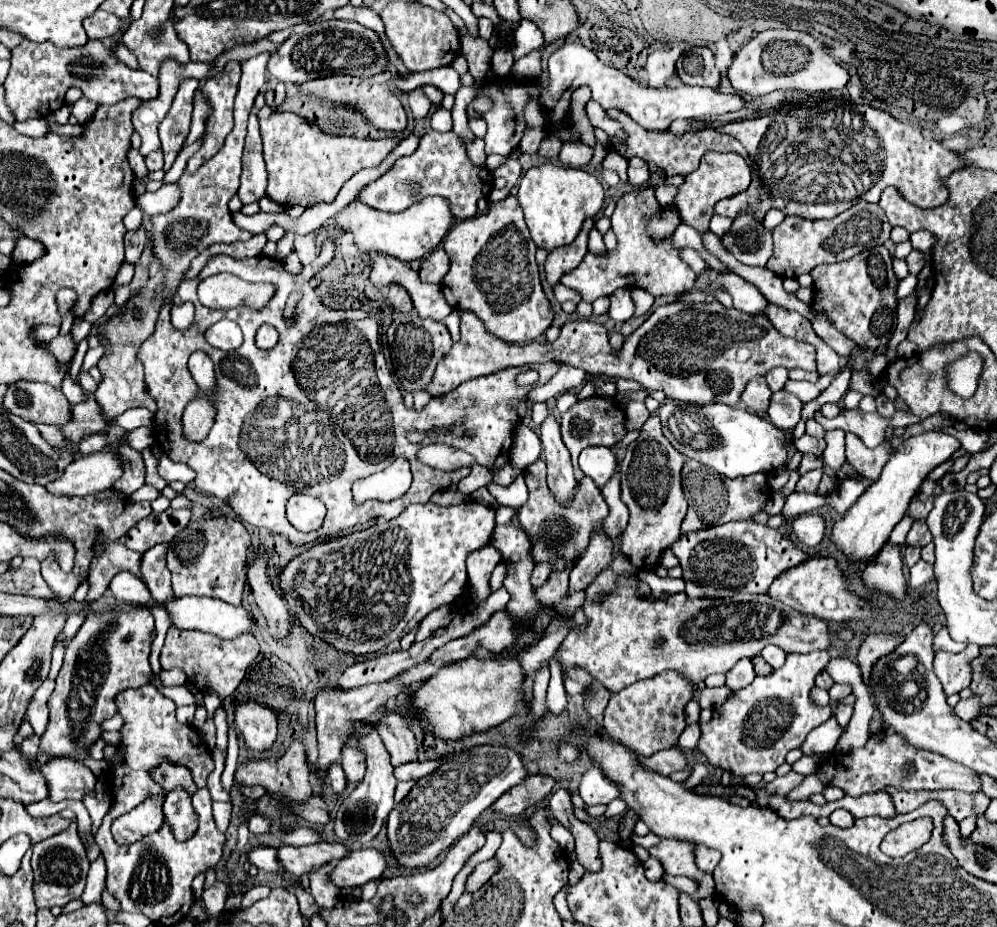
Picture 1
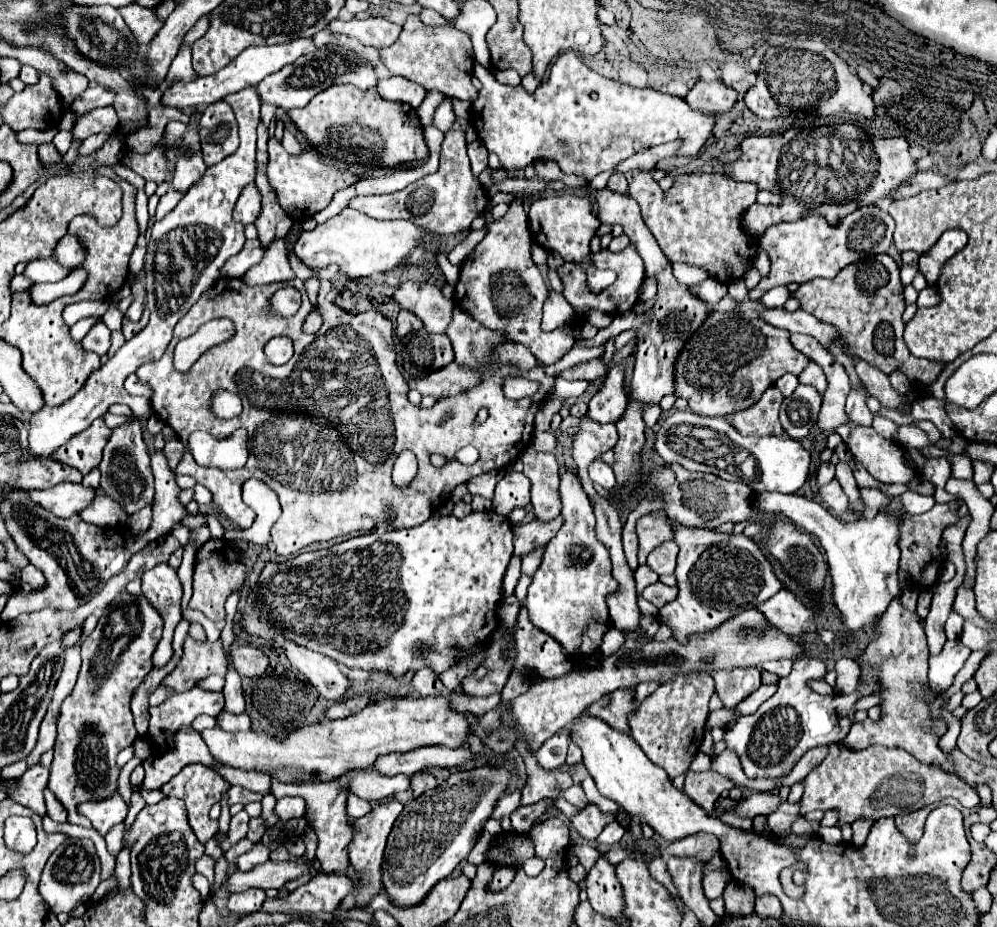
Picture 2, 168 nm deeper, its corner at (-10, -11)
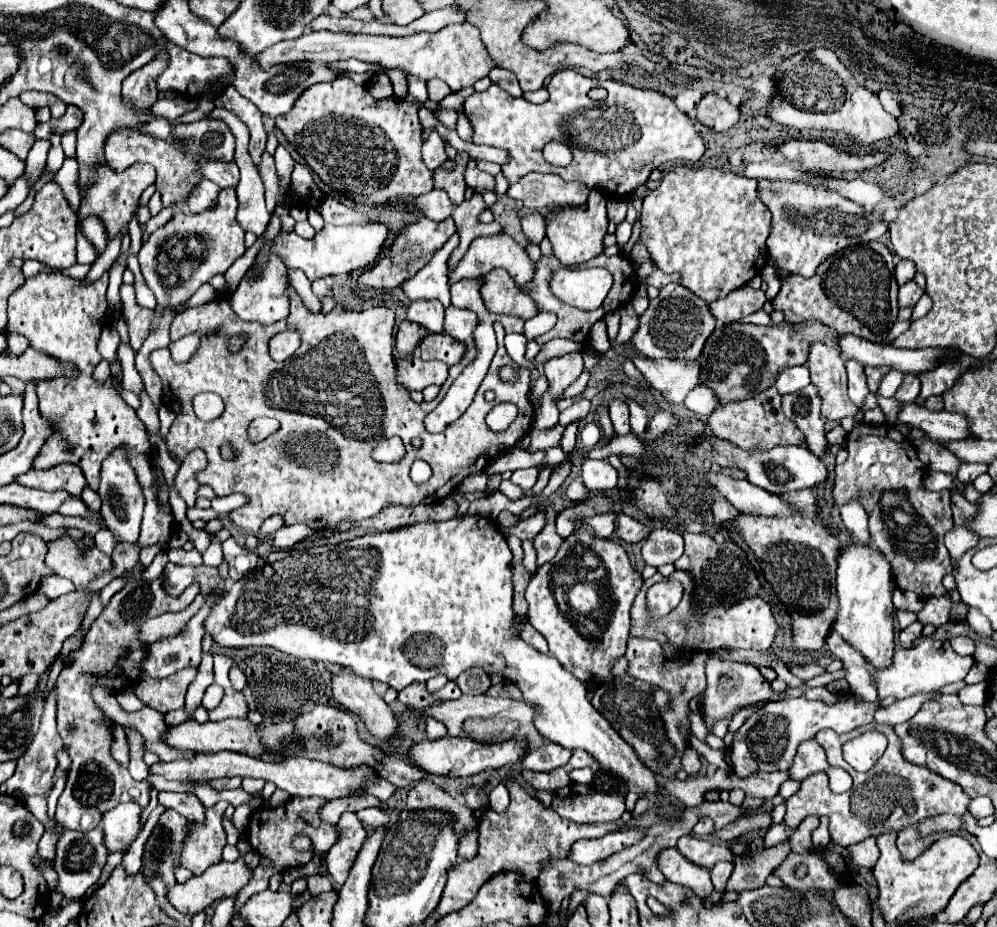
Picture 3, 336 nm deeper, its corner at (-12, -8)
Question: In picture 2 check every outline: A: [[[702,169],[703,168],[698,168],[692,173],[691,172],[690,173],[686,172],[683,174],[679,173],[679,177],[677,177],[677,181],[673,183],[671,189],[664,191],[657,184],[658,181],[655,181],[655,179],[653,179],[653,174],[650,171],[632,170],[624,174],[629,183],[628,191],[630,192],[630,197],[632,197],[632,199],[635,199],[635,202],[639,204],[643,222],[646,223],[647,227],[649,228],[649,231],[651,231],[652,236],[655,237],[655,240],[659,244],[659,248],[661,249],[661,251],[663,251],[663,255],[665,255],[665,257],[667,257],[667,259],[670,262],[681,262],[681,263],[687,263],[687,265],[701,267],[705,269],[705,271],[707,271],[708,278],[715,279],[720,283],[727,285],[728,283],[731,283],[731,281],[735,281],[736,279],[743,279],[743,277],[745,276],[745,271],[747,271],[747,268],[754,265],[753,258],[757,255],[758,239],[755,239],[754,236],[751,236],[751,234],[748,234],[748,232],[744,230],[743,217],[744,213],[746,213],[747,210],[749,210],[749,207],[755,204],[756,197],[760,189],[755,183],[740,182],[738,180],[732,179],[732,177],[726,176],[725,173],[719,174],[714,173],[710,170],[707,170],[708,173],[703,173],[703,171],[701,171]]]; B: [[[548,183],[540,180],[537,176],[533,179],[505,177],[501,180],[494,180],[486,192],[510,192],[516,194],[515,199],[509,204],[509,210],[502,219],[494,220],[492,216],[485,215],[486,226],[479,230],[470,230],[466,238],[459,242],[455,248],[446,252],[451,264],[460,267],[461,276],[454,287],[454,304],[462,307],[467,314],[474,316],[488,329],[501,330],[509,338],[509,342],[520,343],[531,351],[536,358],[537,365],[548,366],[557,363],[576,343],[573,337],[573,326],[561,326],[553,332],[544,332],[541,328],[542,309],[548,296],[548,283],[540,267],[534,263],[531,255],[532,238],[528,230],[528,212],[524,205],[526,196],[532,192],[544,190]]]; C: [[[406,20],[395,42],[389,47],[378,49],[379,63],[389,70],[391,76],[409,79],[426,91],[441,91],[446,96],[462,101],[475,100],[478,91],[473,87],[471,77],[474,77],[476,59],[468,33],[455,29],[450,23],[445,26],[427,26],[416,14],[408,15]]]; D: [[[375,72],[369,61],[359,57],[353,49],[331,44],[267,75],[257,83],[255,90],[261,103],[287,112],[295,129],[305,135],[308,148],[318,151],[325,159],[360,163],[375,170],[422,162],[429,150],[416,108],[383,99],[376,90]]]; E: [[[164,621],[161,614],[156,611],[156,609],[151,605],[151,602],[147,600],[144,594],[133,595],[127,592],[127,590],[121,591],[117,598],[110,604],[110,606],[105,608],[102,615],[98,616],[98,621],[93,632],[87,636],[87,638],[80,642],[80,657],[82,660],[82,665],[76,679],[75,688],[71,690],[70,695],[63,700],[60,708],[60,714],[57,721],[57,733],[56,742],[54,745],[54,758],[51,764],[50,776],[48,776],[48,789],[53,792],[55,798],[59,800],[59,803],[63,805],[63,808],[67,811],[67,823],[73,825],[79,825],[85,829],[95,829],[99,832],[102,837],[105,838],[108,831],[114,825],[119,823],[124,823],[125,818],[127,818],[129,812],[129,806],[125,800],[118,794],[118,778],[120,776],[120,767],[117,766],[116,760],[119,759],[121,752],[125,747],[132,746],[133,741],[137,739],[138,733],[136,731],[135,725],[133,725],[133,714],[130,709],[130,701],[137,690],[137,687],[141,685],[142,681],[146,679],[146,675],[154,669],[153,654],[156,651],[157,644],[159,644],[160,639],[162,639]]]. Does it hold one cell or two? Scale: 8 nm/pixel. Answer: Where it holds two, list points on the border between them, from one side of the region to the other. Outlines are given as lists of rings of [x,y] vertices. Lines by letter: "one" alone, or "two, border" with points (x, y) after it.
A: one
B: two, border (487, 225), (484, 236), (464, 259), (460, 267)
C: one
D: two, border (375, 88), (363, 90), (354, 84), (338, 83), (316, 94), (304, 106), (287, 112)
E: two, border (117, 794), (115, 793), (99, 800), (85, 801), (77, 807), (77, 810), (92, 826)

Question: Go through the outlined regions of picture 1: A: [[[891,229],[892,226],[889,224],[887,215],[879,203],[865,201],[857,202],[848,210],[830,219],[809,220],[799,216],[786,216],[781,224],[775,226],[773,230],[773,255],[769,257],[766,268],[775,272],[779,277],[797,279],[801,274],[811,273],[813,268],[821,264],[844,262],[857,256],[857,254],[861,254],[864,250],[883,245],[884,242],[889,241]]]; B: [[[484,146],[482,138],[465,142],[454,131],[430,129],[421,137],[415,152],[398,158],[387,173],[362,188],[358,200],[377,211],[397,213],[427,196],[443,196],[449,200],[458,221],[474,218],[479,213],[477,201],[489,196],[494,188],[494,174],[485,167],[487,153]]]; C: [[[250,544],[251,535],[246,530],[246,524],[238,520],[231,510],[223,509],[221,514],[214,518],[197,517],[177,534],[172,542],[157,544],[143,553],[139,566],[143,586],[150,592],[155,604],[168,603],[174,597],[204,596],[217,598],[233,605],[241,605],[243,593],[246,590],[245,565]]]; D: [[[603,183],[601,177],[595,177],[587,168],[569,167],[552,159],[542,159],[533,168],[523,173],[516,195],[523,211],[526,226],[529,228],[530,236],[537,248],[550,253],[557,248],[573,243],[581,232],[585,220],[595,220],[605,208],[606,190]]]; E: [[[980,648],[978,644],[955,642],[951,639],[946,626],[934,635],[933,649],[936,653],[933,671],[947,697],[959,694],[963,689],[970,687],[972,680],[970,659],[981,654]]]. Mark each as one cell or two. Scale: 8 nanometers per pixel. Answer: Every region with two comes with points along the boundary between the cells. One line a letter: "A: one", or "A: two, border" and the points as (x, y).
A: one
B: two, border (462, 141), (466, 156), (475, 164), (484, 167)
C: two, border (168, 543), (165, 565), (170, 572), (170, 587), (174, 596)
D: one
E: two, border (968, 644), (959, 652), (941, 649), (936, 651)

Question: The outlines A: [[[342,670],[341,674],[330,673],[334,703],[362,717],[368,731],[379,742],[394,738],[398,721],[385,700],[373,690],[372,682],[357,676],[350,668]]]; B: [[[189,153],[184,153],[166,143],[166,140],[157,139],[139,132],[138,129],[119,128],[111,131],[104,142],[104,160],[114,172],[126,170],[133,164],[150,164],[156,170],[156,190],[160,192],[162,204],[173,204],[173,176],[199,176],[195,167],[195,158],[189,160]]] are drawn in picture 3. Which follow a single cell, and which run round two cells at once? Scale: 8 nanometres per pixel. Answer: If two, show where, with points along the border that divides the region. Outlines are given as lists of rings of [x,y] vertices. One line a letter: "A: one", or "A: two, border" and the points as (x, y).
A: one
B: one

